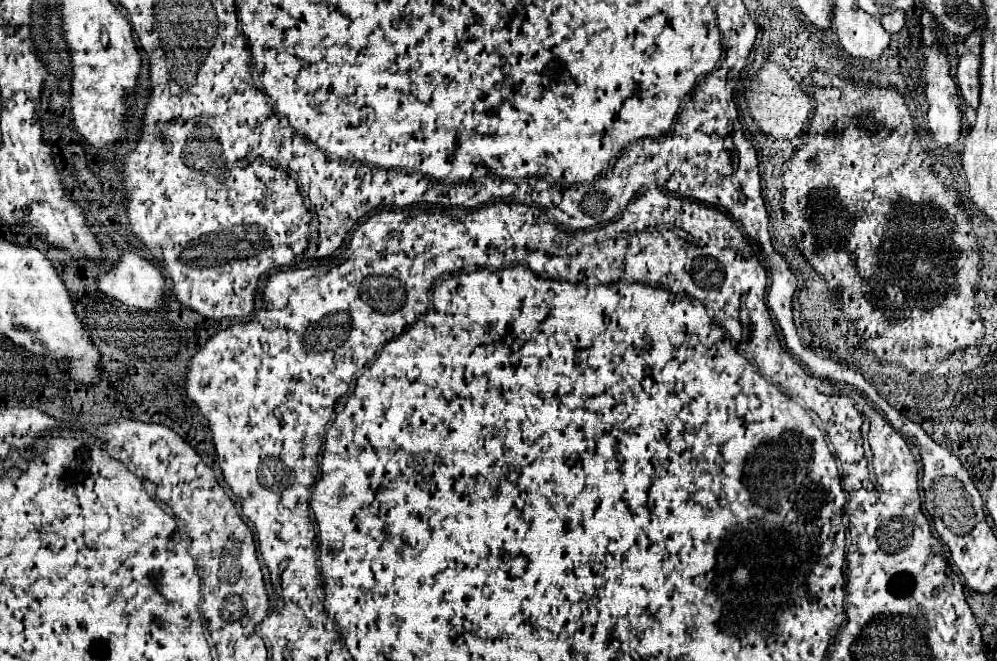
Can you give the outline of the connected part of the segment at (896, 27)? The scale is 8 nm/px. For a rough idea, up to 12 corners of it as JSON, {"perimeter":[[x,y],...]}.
{"perimeter":[[903,10],[885,14],[883,28],[893,34],[905,26]]}

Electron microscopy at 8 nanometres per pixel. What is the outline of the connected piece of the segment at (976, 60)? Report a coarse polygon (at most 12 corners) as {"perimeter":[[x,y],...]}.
{"perimeter":[[981,32],[967,36],[957,66],[965,102],[979,106]]}

